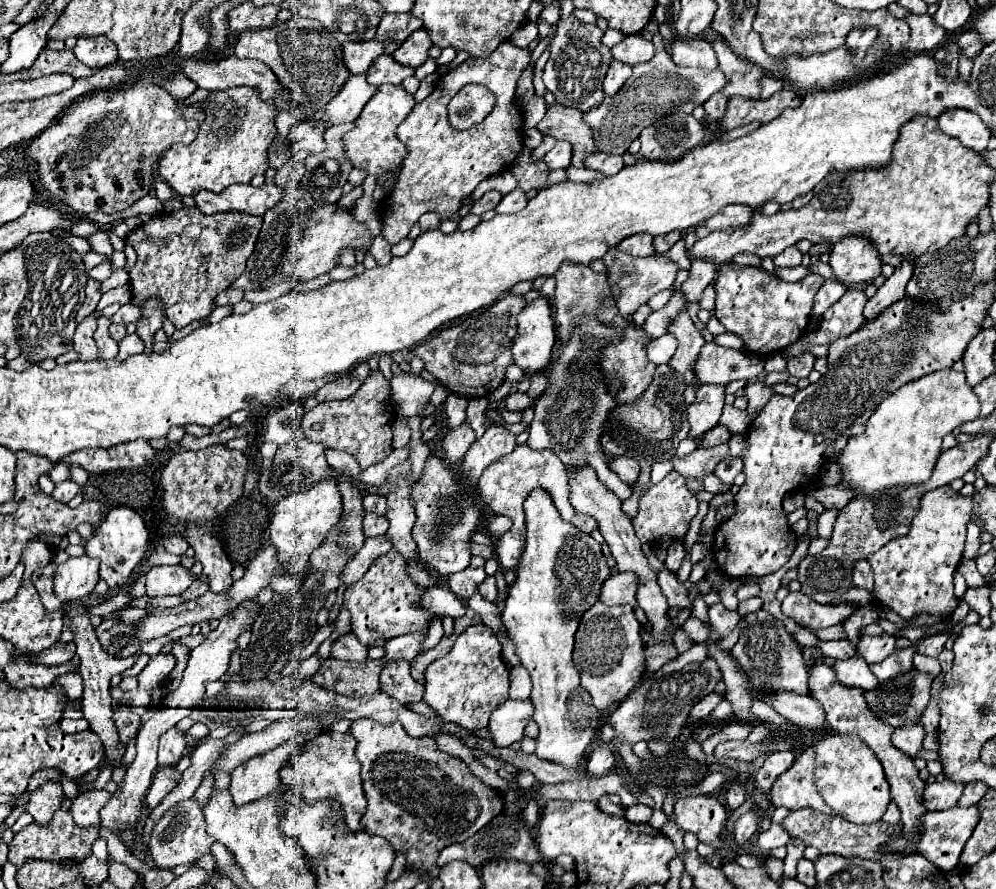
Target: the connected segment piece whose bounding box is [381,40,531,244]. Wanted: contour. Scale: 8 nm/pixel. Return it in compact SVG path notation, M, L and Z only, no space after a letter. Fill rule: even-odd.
M509 40L503 42L491 58L469 58L457 70L443 76L435 90L423 102L417 102L413 112L399 124L397 138L409 152L401 164L397 184L385 200L381 236L389 244L397 244L407 238L413 224L425 212L437 212L443 220L451 218L461 208L463 198L471 196L479 182L507 170L515 162L523 150L523 142L519 138L523 116L515 106L515 90L517 80L529 62L529 48L517 48ZM467 84L487 86L497 96L497 104L487 120L469 130L455 132L447 120L447 104L459 88Z

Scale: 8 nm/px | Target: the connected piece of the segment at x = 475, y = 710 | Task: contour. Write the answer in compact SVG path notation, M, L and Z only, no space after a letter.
M473 624L465 628L449 654L437 658L425 670L423 702L433 708L443 720L463 726L469 732L489 724L491 712L509 698L509 668L501 658L501 644L491 628Z

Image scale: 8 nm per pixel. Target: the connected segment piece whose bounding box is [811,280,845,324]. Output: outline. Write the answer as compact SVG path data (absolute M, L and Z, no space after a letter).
M827 280L827 282L821 286L821 290L819 290L817 296L815 296L815 306L813 306L813 312L811 312L811 314L815 316L815 320L817 320L817 324L821 322L823 312L825 312L829 306L833 306L843 294L845 294L845 286L841 286L839 282Z

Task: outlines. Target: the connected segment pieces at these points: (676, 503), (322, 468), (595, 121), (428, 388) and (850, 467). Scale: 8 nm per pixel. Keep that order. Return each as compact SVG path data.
M672 470L660 483L649 484L649 488L641 492L639 512L631 520L637 538L641 540L641 544L645 544L645 542L655 544L655 540L659 536L669 536L673 540L683 540L687 530L689 530L689 522L697 514L697 504L699 504L697 498L687 490L685 478Z
M307 438L297 440L297 442L293 440L285 446L279 446L279 450L273 458L273 466L265 468L261 472L259 492L261 492L261 496L265 496L269 500L281 500L281 498L285 498L285 494L297 494L301 490L307 490L309 486L315 486L317 482L327 478L329 472L331 472L331 468L325 460L325 446L323 444L309 442Z
M660 32L653 36L655 56L645 62L637 64L633 68L631 78L625 82L625 86L613 94L607 96L601 106L595 106L593 110L585 112L585 122L593 130L593 140L597 142L597 152L607 154L623 154L631 146L631 142L639 136L639 132L659 120L661 114L681 110L685 114L691 114L697 106L705 104L715 92L719 92L727 78L723 72L717 70L701 70L701 68L679 68L663 48L664 42Z
M399 372L391 376L391 402L399 416L417 416L429 402L435 384L417 374Z
M953 368L933 372L917 382L901 386L887 396L867 422L867 430L851 438L843 450L839 464L843 484L855 486L859 496L885 490L893 484L925 482L941 454L941 442L963 422L979 416L979 400L971 386L965 384L965 374Z

